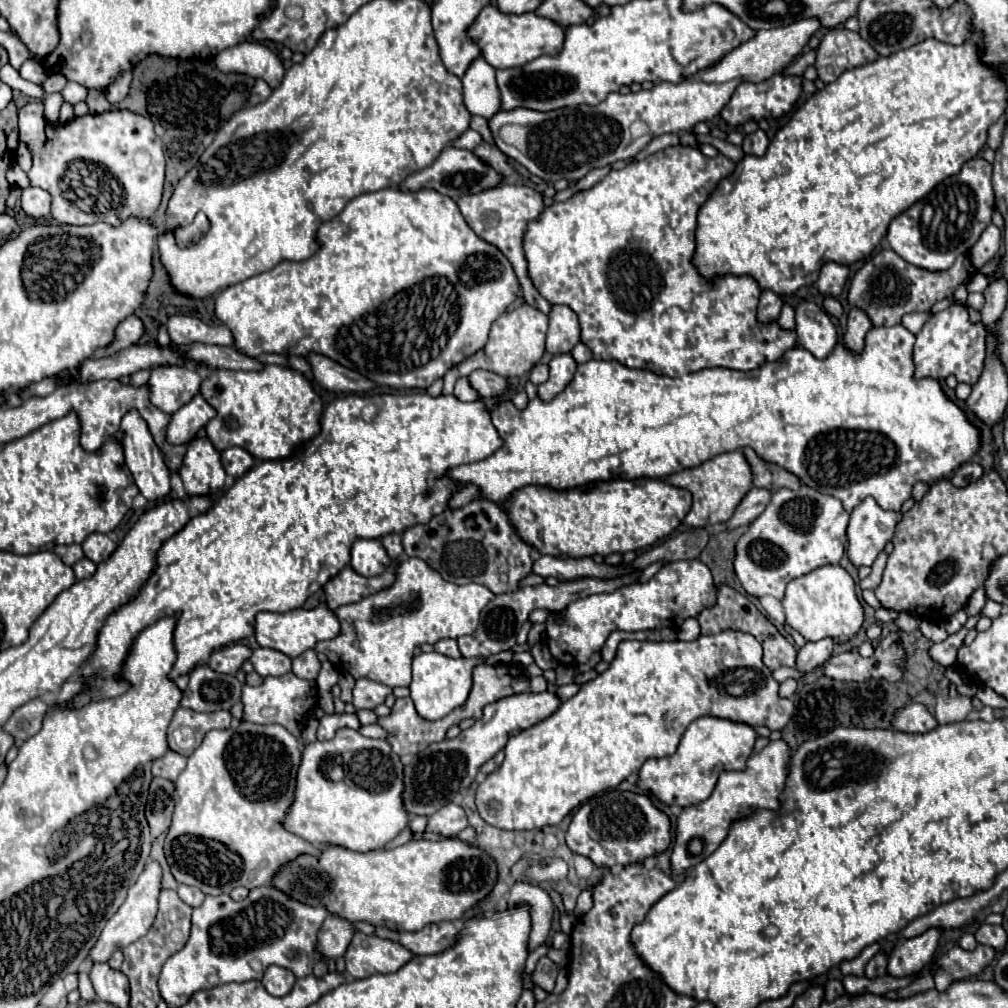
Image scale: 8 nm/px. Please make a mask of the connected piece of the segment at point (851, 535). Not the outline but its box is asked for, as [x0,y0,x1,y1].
[846,498,898,568]

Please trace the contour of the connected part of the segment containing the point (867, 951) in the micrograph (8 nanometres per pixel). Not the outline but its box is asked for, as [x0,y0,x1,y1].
[840,944,880,976]

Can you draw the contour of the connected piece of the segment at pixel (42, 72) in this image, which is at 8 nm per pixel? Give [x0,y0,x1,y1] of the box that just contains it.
[20,62,48,84]

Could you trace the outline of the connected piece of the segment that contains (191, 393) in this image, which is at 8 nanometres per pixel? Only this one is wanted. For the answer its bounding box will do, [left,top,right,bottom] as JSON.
[150,366,202,414]

